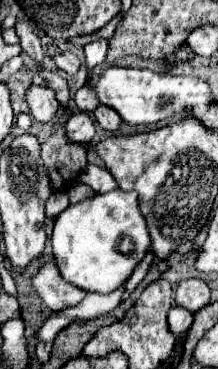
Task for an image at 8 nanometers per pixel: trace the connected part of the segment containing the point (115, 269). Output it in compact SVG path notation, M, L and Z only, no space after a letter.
M114 189L108 193L96 193L92 199L70 205L56 217L52 247L56 265L62 277L94 293L116 291L120 283L126 283L134 267L146 257L150 249L146 219L138 207L136 191Z

